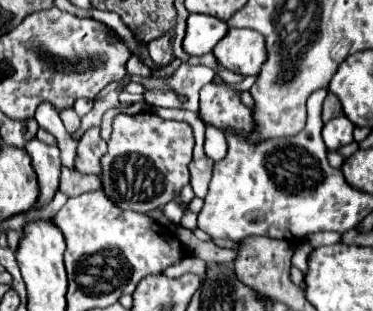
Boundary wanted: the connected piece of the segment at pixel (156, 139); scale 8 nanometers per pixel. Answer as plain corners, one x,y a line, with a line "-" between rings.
152,110
140,112
136,116
118,114
112,124
112,138
108,140
108,152
102,156
104,192
122,210
150,212
150,210
162,208
164,204
178,198
180,190
190,182
188,164
192,162
192,148
194,148
194,134
192,134
190,124
186,122
164,120
156,116

